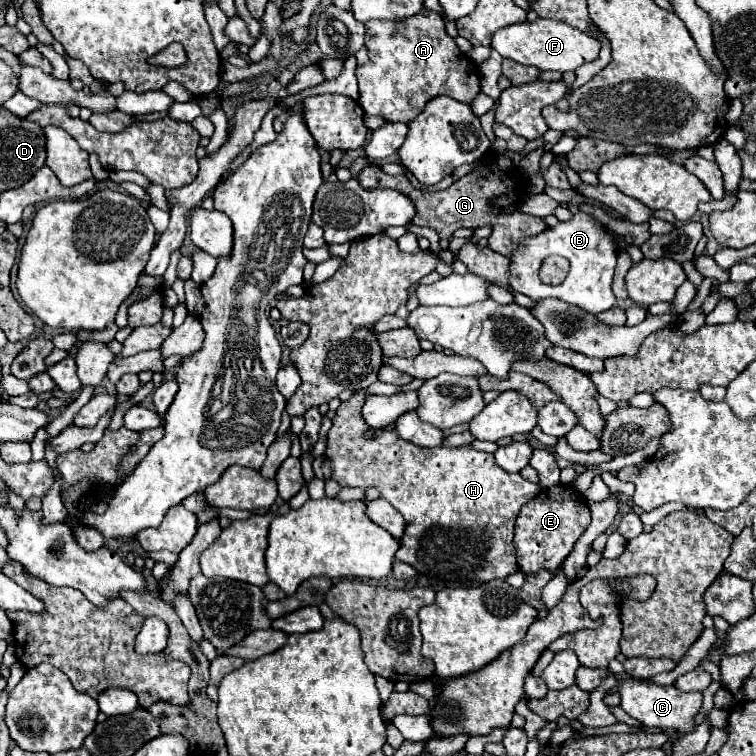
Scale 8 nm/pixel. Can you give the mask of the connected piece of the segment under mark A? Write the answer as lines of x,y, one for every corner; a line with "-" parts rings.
423,8
407,22
397,24
369,20
365,24
365,46
369,48
369,62
355,70
361,94
359,104
365,114
409,124
435,96
445,94
469,104
481,92
475,64
457,48
455,40
445,32
443,18
433,10

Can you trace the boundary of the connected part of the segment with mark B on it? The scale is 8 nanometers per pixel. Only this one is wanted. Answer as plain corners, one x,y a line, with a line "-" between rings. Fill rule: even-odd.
587,212
573,214
571,220
559,222
553,228
545,228
535,236
527,236
519,242
519,246
511,252
511,266
509,266
509,288
513,292
521,292
533,300
539,298
561,298
565,302
577,304
579,308
599,314
607,308
615,306
615,294
611,292
611,280
617,266
617,242
615,238
601,228
601,224
-
547,256
565,256
571,262
569,278
565,278
559,286
547,286
539,280
541,262

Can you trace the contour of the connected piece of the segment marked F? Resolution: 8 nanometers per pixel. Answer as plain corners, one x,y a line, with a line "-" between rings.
539,18
535,22
511,24
507,28
501,28
493,34
491,46
503,58
511,58
517,64
535,66
539,70
559,70
559,72
571,72
571,70
577,70
581,64
593,62
601,50
599,40
587,36
585,32
581,32
565,22
547,20
547,18

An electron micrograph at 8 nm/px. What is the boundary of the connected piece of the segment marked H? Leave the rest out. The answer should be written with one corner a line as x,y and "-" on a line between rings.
359,390
347,402
343,402
333,418
333,426
327,434
327,452
325,456
333,464
333,480
341,486
359,486
363,490
375,486
381,496
401,512
407,522
405,534
401,538
401,548
397,550
397,560
411,564
417,572
431,578
443,580
475,580
489,582
495,578
505,578
517,572
515,548
513,548
513,528
515,518
535,494
539,486
521,478
521,474
509,474
495,464
493,454
477,452
471,446
463,448
419,448
395,434
395,430
375,430
375,438
365,438
371,426
363,420
361,408
369,392

